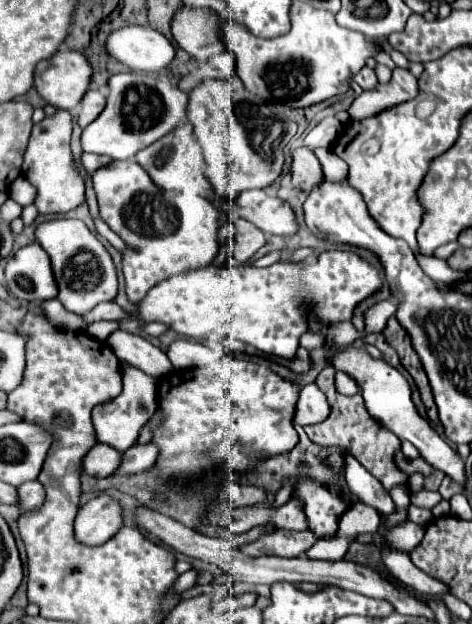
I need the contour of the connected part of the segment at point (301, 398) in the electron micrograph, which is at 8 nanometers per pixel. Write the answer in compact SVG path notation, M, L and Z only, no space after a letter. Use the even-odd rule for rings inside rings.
M308 384L300 390L296 400L296 414L294 420L300 426L318 424L328 416L328 402L316 384Z

